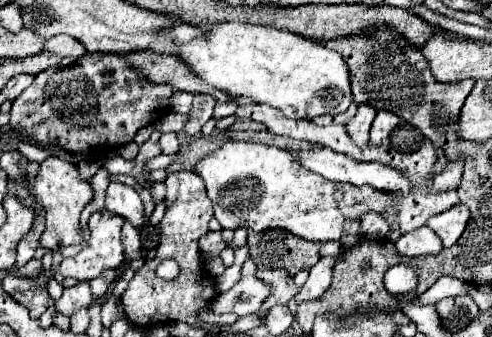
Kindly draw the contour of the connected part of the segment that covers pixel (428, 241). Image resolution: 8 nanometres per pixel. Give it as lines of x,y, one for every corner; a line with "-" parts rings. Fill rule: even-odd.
416,228
408,234
402,234
396,242
396,250
402,256
426,256
426,254
438,254
442,250
442,240
428,228

